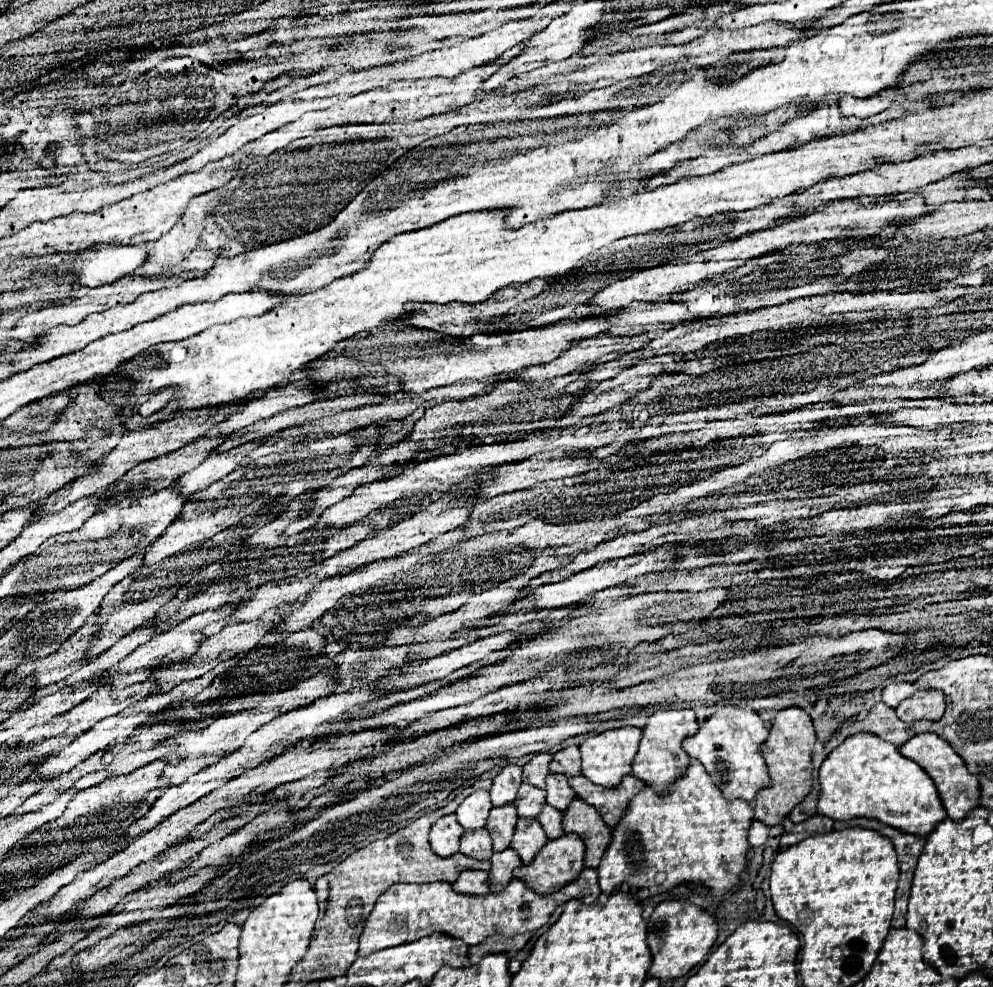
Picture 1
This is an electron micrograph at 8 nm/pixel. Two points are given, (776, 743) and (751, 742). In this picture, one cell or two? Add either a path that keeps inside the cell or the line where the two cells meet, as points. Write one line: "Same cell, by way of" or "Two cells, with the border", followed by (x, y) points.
Two cells, with the border (752, 803), (762, 789), (770, 787), (772, 784), (767, 763), (760, 751), (761, 746), (764, 745), (769, 737), (769, 724)

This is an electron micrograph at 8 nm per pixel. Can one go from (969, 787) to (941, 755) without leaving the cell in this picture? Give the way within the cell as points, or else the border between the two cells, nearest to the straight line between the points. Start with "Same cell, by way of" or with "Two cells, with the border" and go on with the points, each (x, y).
Same cell, by way of (948, 778)

